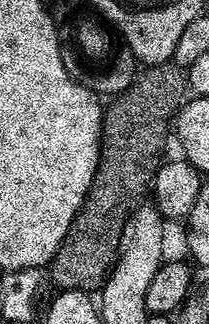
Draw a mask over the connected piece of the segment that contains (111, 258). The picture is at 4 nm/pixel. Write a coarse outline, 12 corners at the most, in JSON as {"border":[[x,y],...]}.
{"border":[[138,71],[101,117],[101,159],[47,268],[58,289],[109,277],[150,195],[187,76]]}

